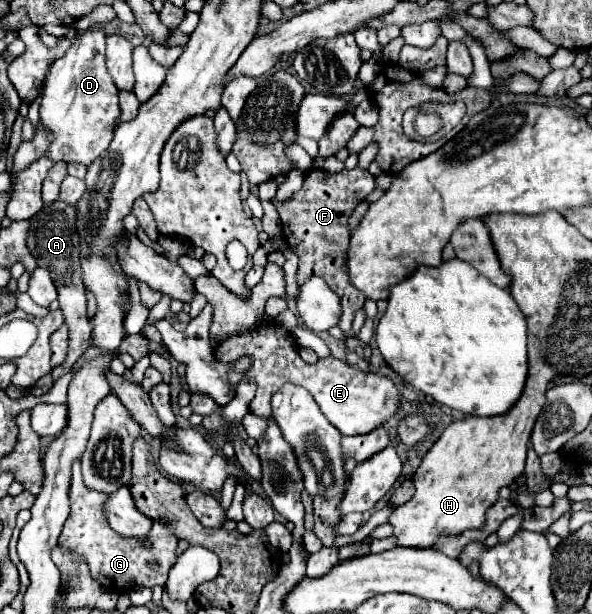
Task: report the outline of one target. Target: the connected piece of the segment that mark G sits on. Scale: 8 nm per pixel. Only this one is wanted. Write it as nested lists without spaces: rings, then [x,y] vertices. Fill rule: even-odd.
[[[73,462],[73,476],[71,476],[71,488],[69,488],[69,500],[71,500],[71,514],[63,526],[59,544],[65,548],[71,548],[77,556],[85,558],[91,570],[93,580],[97,580],[101,586],[109,590],[129,592],[139,586],[163,586],[167,582],[169,568],[175,564],[175,548],[177,548],[177,536],[169,528],[167,522],[155,522],[153,524],[153,546],[145,550],[143,546],[137,546],[137,542],[125,542],[125,538],[117,538],[113,534],[113,528],[107,522],[107,516],[103,514],[103,502],[107,502],[105,494],[93,492],[83,484],[81,478],[81,462]],[[155,562],[155,568],[149,568],[149,564]]]

